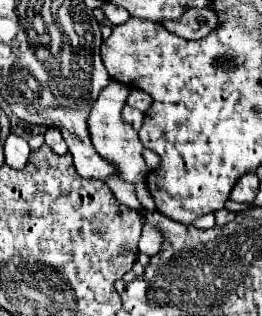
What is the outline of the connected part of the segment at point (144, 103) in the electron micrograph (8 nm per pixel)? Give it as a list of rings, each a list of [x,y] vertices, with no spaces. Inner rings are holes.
[[[131,89],[131,93],[129,93],[129,99],[127,99],[127,105],[131,105],[131,107],[137,107],[139,111],[147,111],[149,107],[151,107],[151,97],[147,95],[147,93],[143,93],[143,91],[139,91],[139,89]]]

